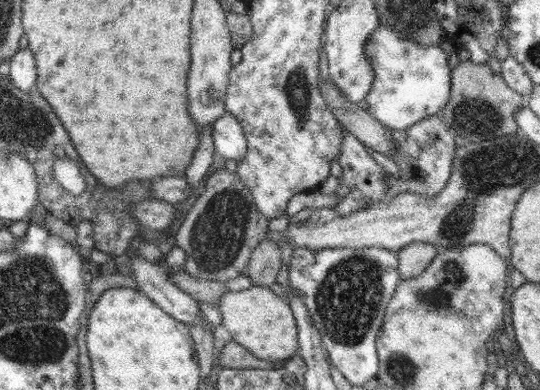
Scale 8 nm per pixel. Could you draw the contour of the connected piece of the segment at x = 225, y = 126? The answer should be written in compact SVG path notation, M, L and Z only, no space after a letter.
M221 115L213 124L212 136L216 158L233 159L239 162L247 154L247 142L243 127L235 116Z

